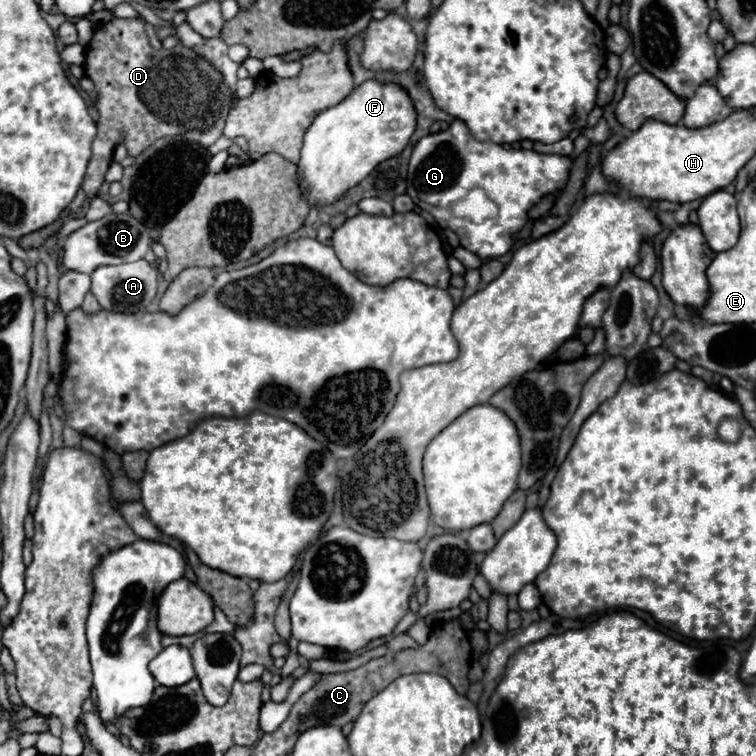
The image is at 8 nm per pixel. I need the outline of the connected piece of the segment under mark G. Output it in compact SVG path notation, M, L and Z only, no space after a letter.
M455 120L447 130L437 132L437 134L429 134L423 136L411 154L409 160L409 174L407 174L407 194L415 200L415 204L429 204L431 208L435 208L441 214L441 222L447 224L447 218L451 218L451 204L455 204L457 200L465 198L469 190L473 188L483 188L487 192L487 196L499 206L499 214L493 220L485 220L481 224L473 224L467 222L467 226L457 228L457 236L461 240L461 246L471 250L473 254L477 254L481 260L491 260L491 258L499 258L505 252L509 252L509 248L513 246L513 234L517 230L523 228L523 224L527 222L527 210L531 206L535 206L537 202L541 202L541 198L549 196L549 194L557 194L567 186L569 180L569 170L571 170L571 158L567 156L555 156L555 154L539 154L535 150L513 150L513 148L505 148L501 144L495 142L481 142L475 140L469 132L469 128L461 122Z

